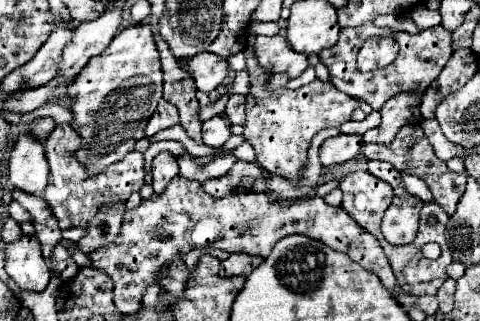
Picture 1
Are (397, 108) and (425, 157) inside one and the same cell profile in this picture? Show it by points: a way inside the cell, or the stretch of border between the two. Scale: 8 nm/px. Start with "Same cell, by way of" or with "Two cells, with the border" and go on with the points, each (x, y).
Two cells, with the border (363, 144), (375, 143), (390, 146), (396, 138), (400, 127), (414, 122)

